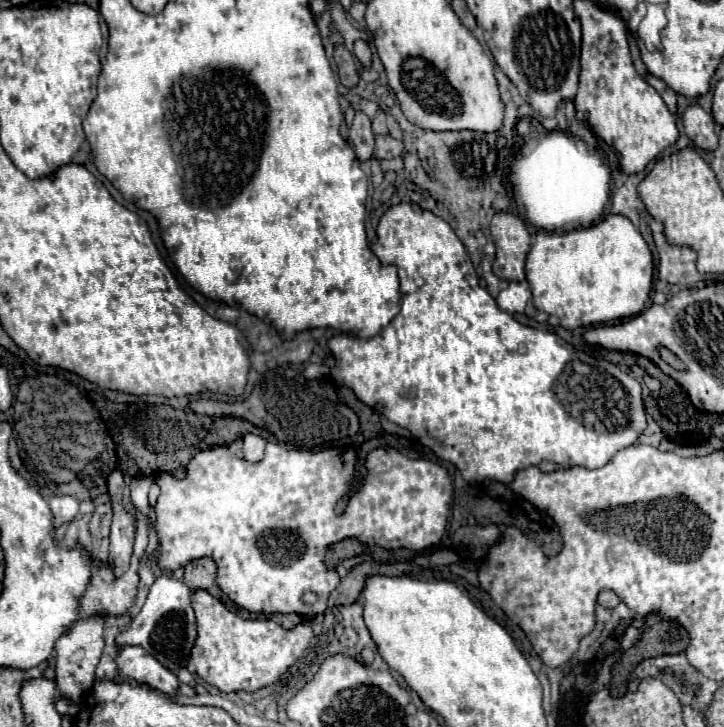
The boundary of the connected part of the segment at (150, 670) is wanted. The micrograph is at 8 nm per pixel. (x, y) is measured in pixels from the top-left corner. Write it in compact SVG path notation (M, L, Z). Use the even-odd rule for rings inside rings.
M124 647L116 655L116 665L122 677L130 677L136 683L146 683L148 687L174 697L178 693L178 677L168 671L158 659L148 655L142 647Z

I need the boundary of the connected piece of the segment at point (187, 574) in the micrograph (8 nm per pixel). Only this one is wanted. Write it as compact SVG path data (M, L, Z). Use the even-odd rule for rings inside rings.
M200 557L190 561L184 567L184 583L192 589L204 589L214 597L220 597L222 591L216 585L216 563L210 557Z

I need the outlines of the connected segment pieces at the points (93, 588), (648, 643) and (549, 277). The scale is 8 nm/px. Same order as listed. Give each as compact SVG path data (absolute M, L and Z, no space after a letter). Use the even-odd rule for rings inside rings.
M136 510L136 521L138 521L138 527L136 527L136 545L134 545L134 553L132 553L132 563L130 563L130 569L122 575L122 577L114 577L114 573L110 571L110 567L96 567L96 571L92 571L92 583L88 583L88 591L84 593L84 599L80 599L80 615L104 615L104 617L110 617L110 615L122 615L124 611L130 611L132 605L134 605L134 599L136 599L136 591L138 591L138 559L140 555L144 553L146 549L146 543L148 543L148 525L146 525L146 519L144 515Z
M652 613L646 617L642 635L636 641L636 645L628 649L614 665L614 675L626 679L632 669L632 661L638 663L648 657L658 657L666 653L682 653L688 647L688 641L690 641L688 633L682 625L678 625L676 621L664 621Z
M608 215L586 229L574 229L570 233L540 231L536 233L536 241L526 257L526 281L532 291L534 307L548 315L556 315L560 319L560 325L566 329L578 329L638 315L644 311L644 305L650 297L652 275L652 253L640 231L624 215Z

